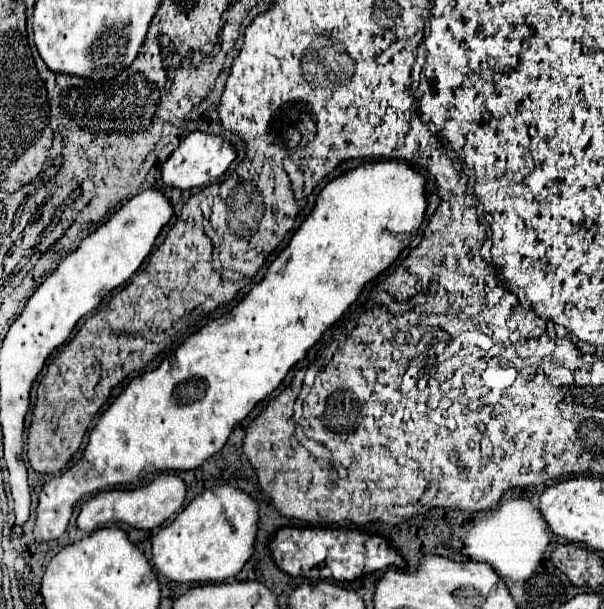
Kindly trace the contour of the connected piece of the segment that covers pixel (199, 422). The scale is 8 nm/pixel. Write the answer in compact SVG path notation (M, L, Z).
M368 162L330 180L318 192L314 208L292 234L288 246L268 266L264 278L230 312L190 334L174 356L164 358L158 368L146 370L122 388L118 398L98 418L84 456L76 466L44 484L38 496L34 538L38 542L60 538L68 528L74 504L96 490L136 482L148 472L192 470L216 454L226 444L232 428L306 356L324 330L358 298L362 286L384 272L412 242L424 220L424 212L424 178L404 162Z

